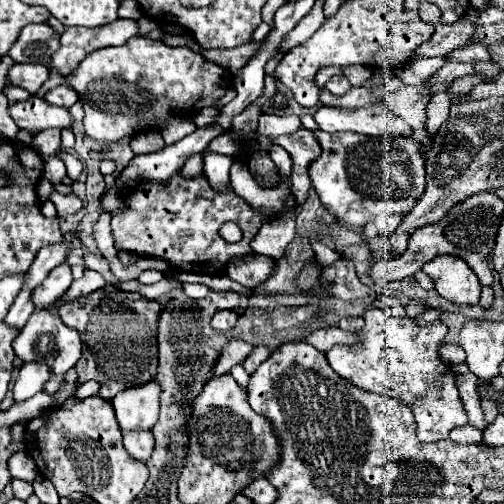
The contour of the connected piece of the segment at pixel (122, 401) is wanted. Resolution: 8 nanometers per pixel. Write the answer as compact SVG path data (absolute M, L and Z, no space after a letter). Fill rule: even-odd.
M148 381L122 389L112 399L120 429L152 429L160 411L160 383Z

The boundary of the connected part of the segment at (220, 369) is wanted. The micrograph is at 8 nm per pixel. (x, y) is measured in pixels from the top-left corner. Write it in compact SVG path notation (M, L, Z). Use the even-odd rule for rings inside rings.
M242 339L228 341L224 351L218 355L216 363L212 365L212 379L228 373L234 365L244 363L244 359L250 355L250 351L252 351L252 345L248 341L242 341Z

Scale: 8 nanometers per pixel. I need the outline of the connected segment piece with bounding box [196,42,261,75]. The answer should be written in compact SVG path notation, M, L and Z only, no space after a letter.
M261 42L255 43L244 43L236 49L198 49L198 53L202 53L204 57L208 57L210 61L216 61L220 65L224 65L228 71L231 71L231 74L235 75L238 72L238 69L242 68L242 65L248 61L248 57L252 57L252 53L256 53L256 49L260 48Z

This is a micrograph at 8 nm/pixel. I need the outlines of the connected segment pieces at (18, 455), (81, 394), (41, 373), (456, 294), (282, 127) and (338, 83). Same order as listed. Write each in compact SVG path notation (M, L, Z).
M24 449L16 451L16 453L8 459L8 469L10 469L10 475L12 475L12 477L24 479L24 481L28 481L28 483L34 483L36 475L38 475L38 469L36 469L34 459L32 459L30 453L24 451Z
M86 381L86 383L82 383L78 387L78 391L76 391L76 397L84 399L84 397L90 397L90 395L98 395L98 389L100 389L98 385L100 385L98 381Z
M32 361L32 363L24 363L18 379L14 383L14 401L26 401L30 397L34 397L38 391L42 391L44 383L50 379L50 369L44 363Z
M440 255L432 261L428 261L422 267L436 285L436 291L458 303L458 305L468 305L468 303L478 303L480 299L480 281L476 273L460 259L452 255Z
M260 115L258 123L258 133L268 135L268 137L278 137L278 135L288 135L300 129L300 117L298 115Z
M340 73L340 75L334 75L334 77L326 83L326 89L328 89L330 93L334 93L334 95L344 95L344 93L348 93L348 91L352 89L352 85L350 85L350 81Z

